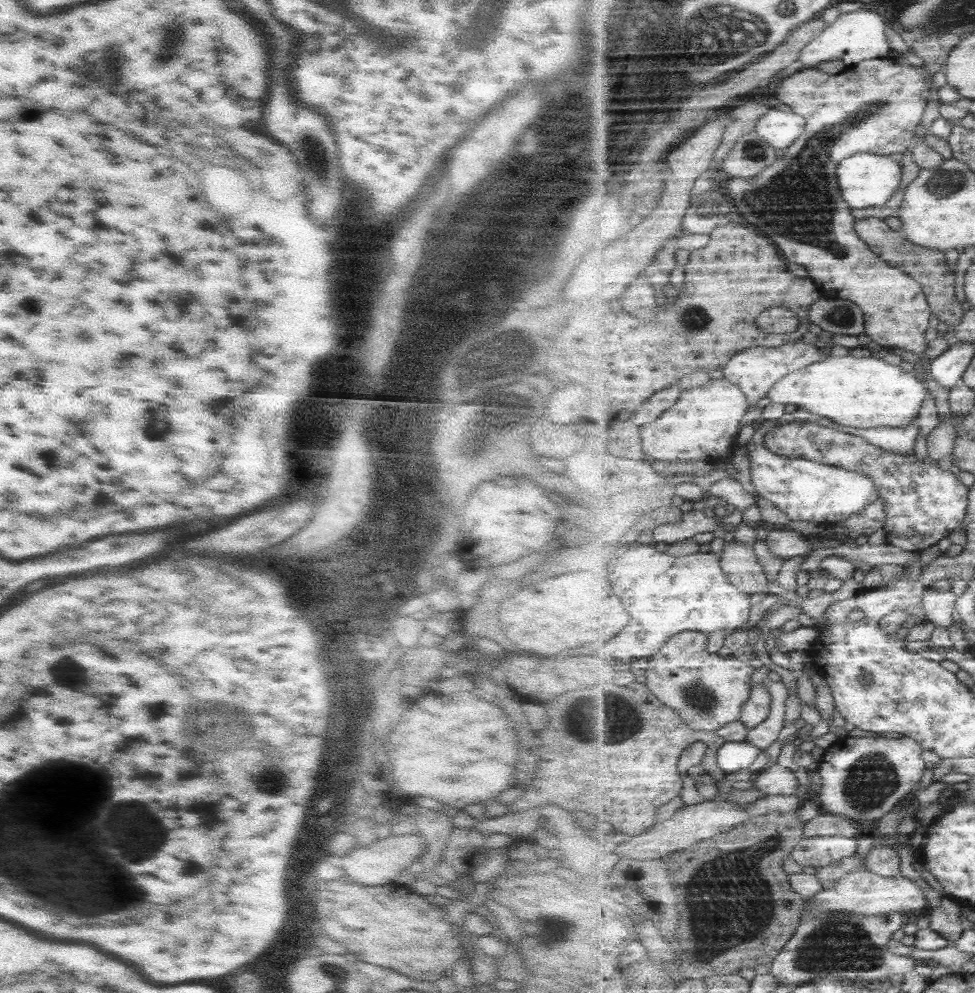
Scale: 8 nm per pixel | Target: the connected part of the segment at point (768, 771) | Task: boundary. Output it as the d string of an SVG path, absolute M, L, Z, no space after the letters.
M771 764L764 771L754 776L754 787L765 795L792 795L798 794L801 787L798 776L792 768L780 764Z

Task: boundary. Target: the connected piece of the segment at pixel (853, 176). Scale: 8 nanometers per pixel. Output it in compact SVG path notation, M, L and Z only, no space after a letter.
M858 154L848 158L838 168L838 178L842 180L842 194L854 208L884 206L902 186L904 168L892 156L882 154Z

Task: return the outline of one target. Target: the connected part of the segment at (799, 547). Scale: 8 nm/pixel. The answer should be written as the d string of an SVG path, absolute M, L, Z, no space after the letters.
M773 530L766 542L771 552L783 560L791 560L806 554L810 555L817 549L810 545L802 533L795 531Z

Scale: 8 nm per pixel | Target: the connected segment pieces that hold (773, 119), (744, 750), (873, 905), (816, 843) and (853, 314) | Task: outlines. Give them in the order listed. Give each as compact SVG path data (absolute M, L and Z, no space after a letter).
M772 110L760 120L756 131L774 148L790 148L807 127L807 121L794 113Z
M746 740L741 742L725 742L718 750L718 765L724 772L740 772L744 768L750 768L758 756L762 754L762 748L750 744Z
M867 866L851 872L834 887L824 889L812 897L812 906L820 912L846 912L846 914L864 914L864 916L886 916L892 912L920 910L930 904L926 890L916 880L910 880L903 874L894 878L873 873Z
M845 836L806 837L798 843L792 857L802 867L813 866L818 870L854 856L860 850L858 844L858 838Z
M824 297L810 307L810 320L835 334L858 337L867 329L865 312L851 300Z

